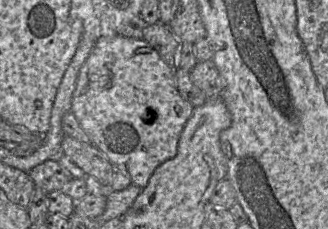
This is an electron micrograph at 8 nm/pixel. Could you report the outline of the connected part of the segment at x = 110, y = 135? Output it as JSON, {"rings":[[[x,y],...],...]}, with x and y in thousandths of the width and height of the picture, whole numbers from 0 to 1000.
{"rings":[[[369,148],[338,162],[308,162],[296,175],[277,231],[241,306],[232,380],[220,419],[216,489],[241,546],[262,576],[277,624],[302,646],[345,721],[375,729],[396,764],[405,803],[442,821],[460,769],[491,716],[530,690],[543,664],[543,624],[564,541],[588,493],[591,463],[567,441],[543,397],[534,354],[534,306],[494,245],[439,170],[381,162]]]}

